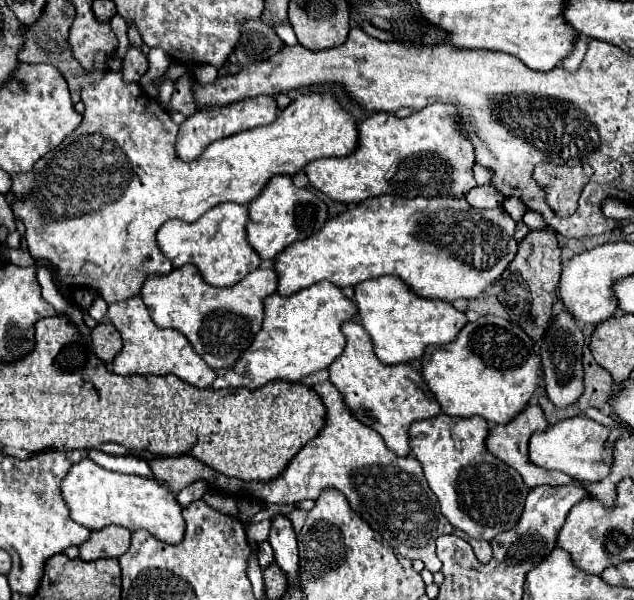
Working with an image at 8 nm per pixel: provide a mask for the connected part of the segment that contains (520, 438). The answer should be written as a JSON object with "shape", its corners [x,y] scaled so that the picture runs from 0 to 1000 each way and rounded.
{"shape":[[[834,670],[834,677],[831,677],[825,687],[819,687],[806,703],[774,710],[774,717],[771,717],[771,723],[768,723],[768,733],[765,733],[765,743],[768,743],[768,750],[771,750],[778,760],[784,760],[784,763],[793,767],[797,773],[809,777],[809,780],[822,790],[822,797],[828,800],[828,807],[831,807],[834,813],[844,813],[844,810],[853,810],[853,807],[866,807],[866,810],[901,807],[901,803],[907,803],[907,800],[897,797],[894,790],[869,787],[869,783],[856,783],[856,780],[850,780],[850,777],[844,777],[844,773],[834,770],[834,760],[831,760],[831,740],[834,740],[834,730],[838,730],[841,720],[860,717],[863,710],[866,710],[866,707],[863,707],[860,693],[856,693],[853,677]]]}

